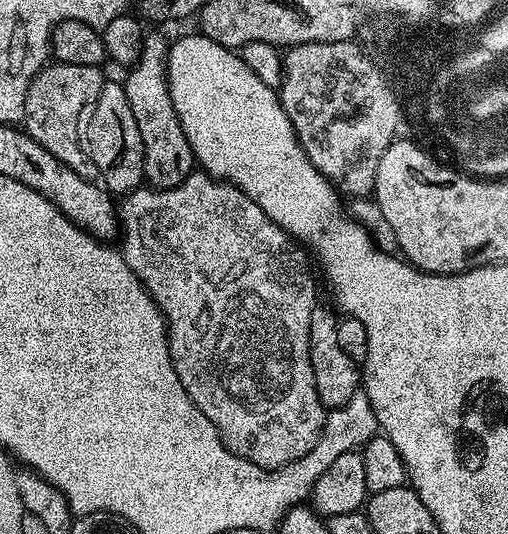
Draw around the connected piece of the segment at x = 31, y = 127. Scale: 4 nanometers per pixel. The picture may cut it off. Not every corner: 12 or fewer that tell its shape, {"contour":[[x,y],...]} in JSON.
{"contour":[[48,64],[28,85],[23,129],[83,178],[98,66]]}

